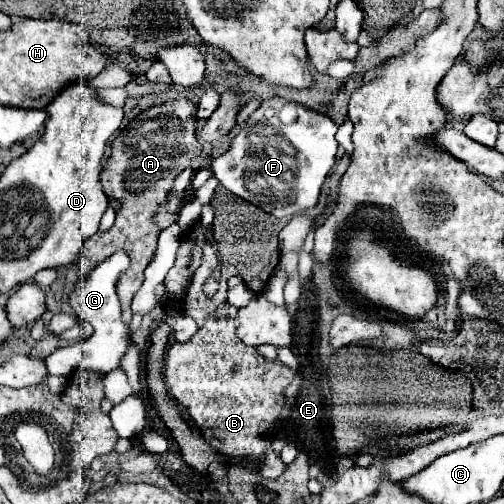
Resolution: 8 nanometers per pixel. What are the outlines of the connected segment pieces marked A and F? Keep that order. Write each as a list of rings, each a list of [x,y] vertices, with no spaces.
[[[180,98],[180,100],[150,106],[132,122],[132,126],[136,128],[134,132],[128,130],[128,138],[118,136],[112,142],[112,154],[100,174],[106,196],[116,198],[122,204],[122,212],[126,216],[122,216],[122,220],[116,218],[116,224],[106,234],[94,234],[90,240],[86,240],[80,258],[74,262],[74,270],[78,272],[76,280],[80,280],[80,274],[81,277],[88,275],[96,266],[96,262],[100,262],[102,258],[108,258],[116,250],[126,250],[130,254],[132,266],[118,280],[118,298],[122,308],[122,321],[125,324],[129,324],[132,320],[130,302],[134,294],[140,290],[144,280],[142,272],[152,260],[156,250],[160,228],[152,222],[152,216],[156,214],[158,204],[166,200],[174,178],[186,166],[192,164],[194,156],[202,154],[202,146],[196,140],[196,104],[190,98]]]
[[[274,96],[260,104],[230,150],[212,160],[210,170],[238,198],[252,202],[276,218],[292,216],[318,202],[326,176],[336,162],[336,130],[338,126],[330,116]]]

